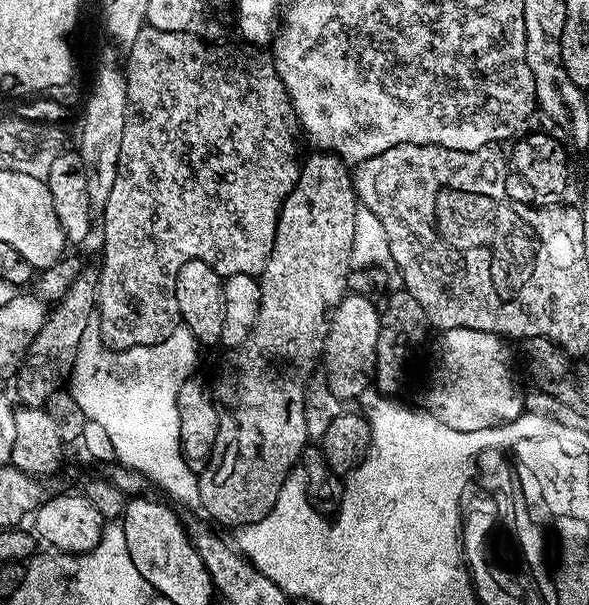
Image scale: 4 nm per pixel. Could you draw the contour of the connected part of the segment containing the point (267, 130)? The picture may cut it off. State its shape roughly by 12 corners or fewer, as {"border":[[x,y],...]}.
{"border":[[143,26],[103,212],[116,350],[260,278],[301,177],[270,52]]}

